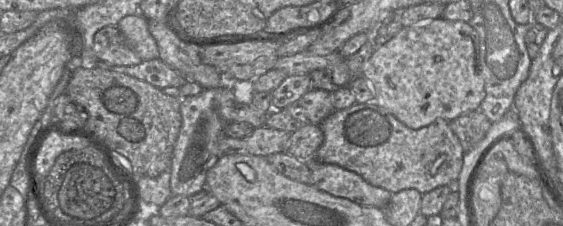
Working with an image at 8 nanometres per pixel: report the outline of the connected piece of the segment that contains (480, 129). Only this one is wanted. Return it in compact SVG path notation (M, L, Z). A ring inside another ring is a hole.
M480 109L462 114L449 122L464 152L471 150L480 142L485 137L492 124Z

